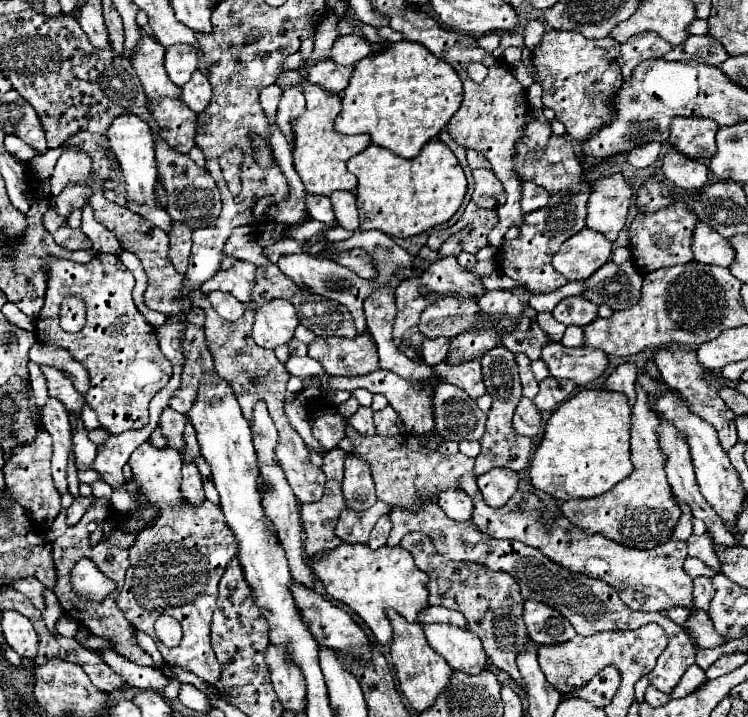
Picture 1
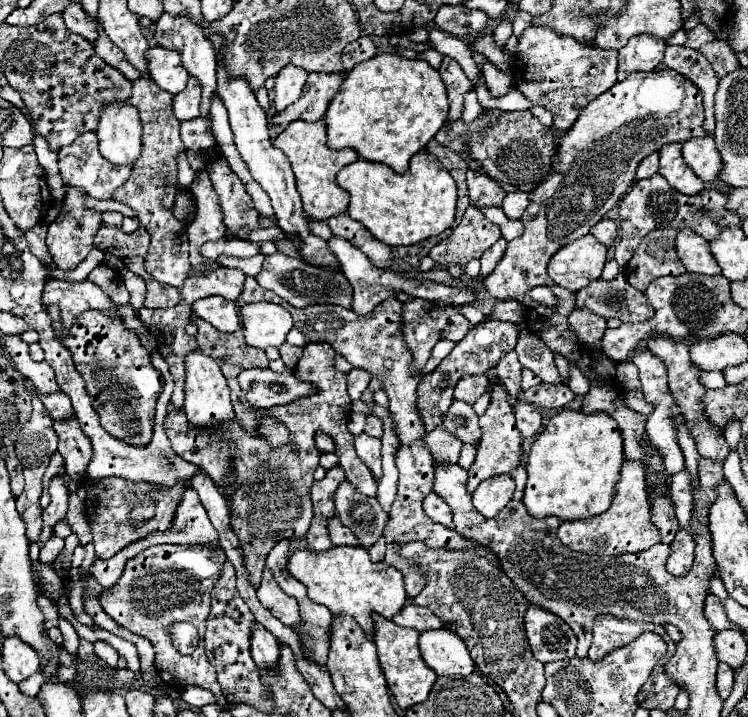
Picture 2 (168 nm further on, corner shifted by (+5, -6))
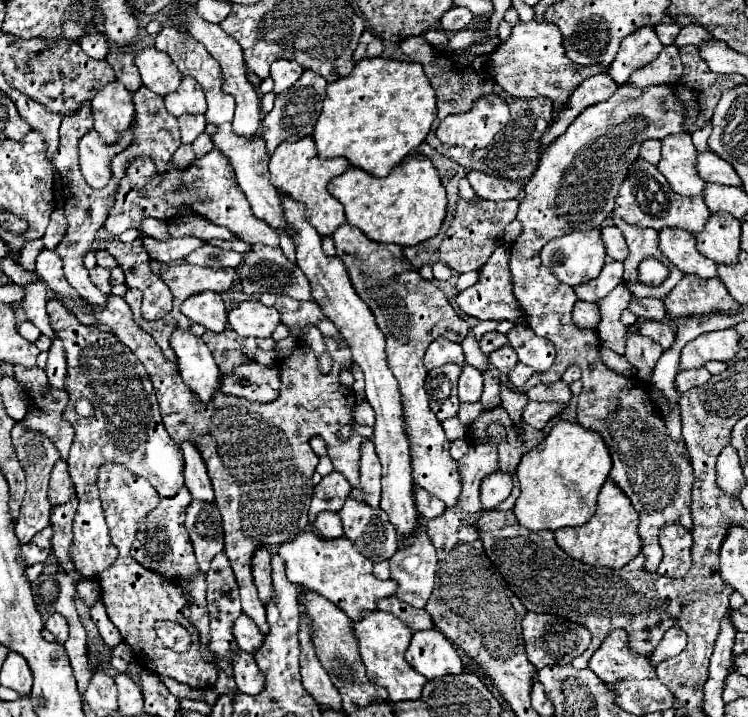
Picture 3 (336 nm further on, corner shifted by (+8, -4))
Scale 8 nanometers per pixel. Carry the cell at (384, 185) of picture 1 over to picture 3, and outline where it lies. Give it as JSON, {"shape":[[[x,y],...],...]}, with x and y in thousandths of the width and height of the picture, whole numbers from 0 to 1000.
{"shape":[[[561,212],[540,220],[540,226],[513,248],[468,232],[460,243],[441,251],[439,265],[449,279],[457,282],[465,312],[481,318],[495,335],[511,340],[553,343],[583,329],[599,287],[596,265],[588,254],[586,237],[580,234],[578,223]]]}

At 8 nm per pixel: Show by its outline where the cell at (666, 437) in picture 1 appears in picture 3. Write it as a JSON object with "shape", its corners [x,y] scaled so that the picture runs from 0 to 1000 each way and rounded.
{"shape":[[[845,463],[845,466],[840,469],[840,474],[837,474],[837,491],[840,491],[840,494],[834,494],[834,497],[837,497],[837,502],[850,513],[853,527],[869,536],[872,522],[874,522],[872,516],[874,516],[880,499],[882,499],[885,491],[888,491],[885,483],[880,483],[880,480],[877,480],[874,474],[869,474],[869,471],[856,469],[853,463]]]}

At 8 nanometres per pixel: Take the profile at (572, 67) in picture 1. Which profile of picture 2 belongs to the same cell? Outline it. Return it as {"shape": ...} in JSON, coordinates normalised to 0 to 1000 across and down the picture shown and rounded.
{"shape":[[[707,36],[691,61],[691,75],[686,84],[686,120],[710,142],[723,142],[731,153],[739,159],[742,179],[750,184],[758,184],[769,167],[771,159],[801,131],[814,126],[825,114],[825,73],[820,70],[798,70],[793,64],[782,64],[771,59],[763,50],[753,50],[739,45],[739,39],[723,39],[723,36]]]}

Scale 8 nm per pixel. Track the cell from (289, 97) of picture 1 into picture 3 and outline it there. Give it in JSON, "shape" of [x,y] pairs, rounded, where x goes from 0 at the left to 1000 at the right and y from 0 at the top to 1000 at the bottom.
{"shape":[[[369,84],[361,95],[361,109],[366,112],[366,131],[377,131],[385,126],[401,106],[404,106],[404,92],[398,86],[385,86],[385,84]]]}

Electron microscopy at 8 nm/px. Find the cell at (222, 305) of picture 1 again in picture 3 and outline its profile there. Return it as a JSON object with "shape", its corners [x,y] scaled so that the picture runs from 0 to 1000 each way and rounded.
{"shape":[[[270,407],[254,413],[243,424],[243,438],[254,444],[254,449],[270,452],[275,460],[297,463],[302,457],[302,430],[299,418],[289,407]]]}

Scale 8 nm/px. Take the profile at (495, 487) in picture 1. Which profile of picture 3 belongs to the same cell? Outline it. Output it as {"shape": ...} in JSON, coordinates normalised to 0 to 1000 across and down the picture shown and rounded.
{"shape":[[[660,658],[644,669],[642,678],[642,700],[647,711],[663,709],[671,697],[676,697],[684,686],[684,667],[674,658]]]}

